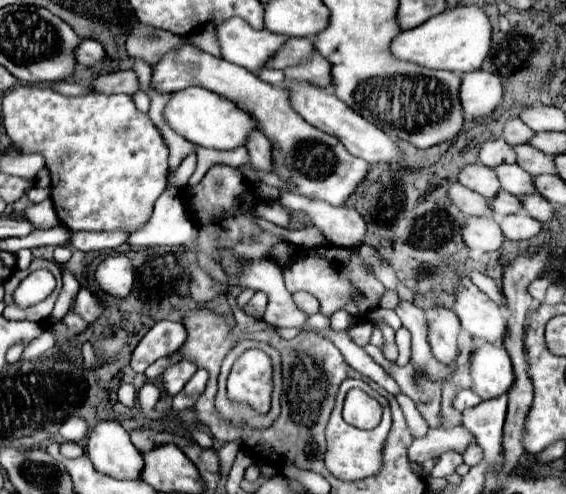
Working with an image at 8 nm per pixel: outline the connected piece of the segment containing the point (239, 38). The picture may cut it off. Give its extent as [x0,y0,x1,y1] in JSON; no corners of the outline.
[218,20,290,74]

